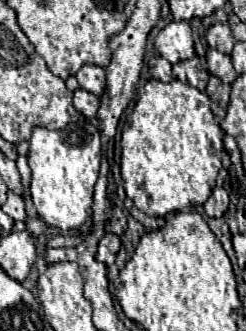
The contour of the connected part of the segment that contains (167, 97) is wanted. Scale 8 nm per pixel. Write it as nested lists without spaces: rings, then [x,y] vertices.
[[[177,78],[167,84],[149,80],[139,90],[137,104],[127,118],[121,136],[121,176],[127,198],[131,198],[141,212],[149,216],[167,216],[171,212],[201,206],[209,198],[215,188],[217,172],[221,170],[221,160],[217,154],[223,150],[223,130],[215,121],[209,104],[211,100],[205,92],[199,92]]]

